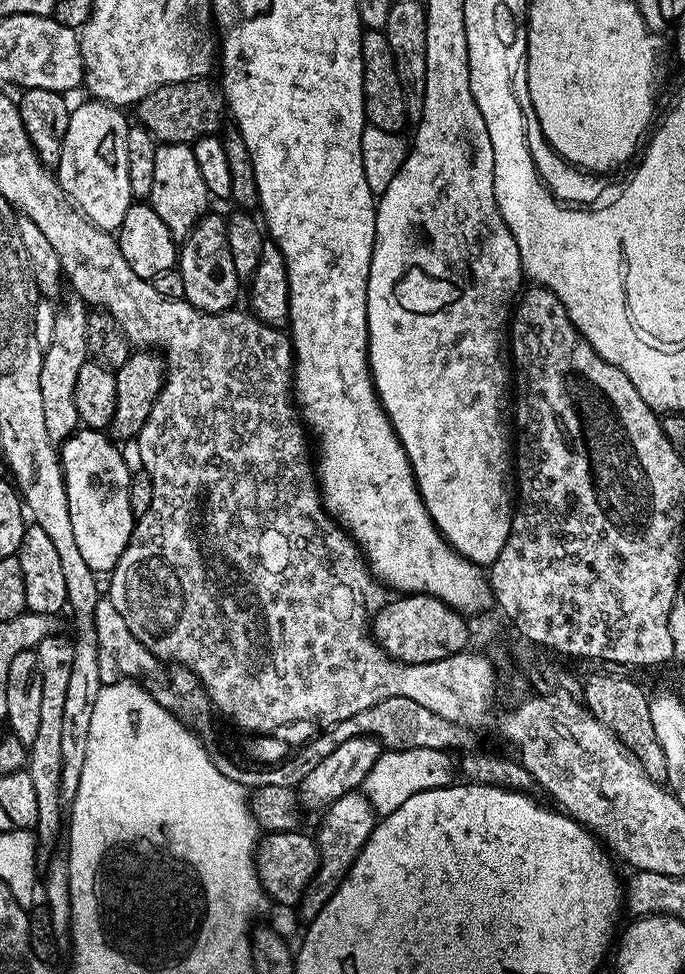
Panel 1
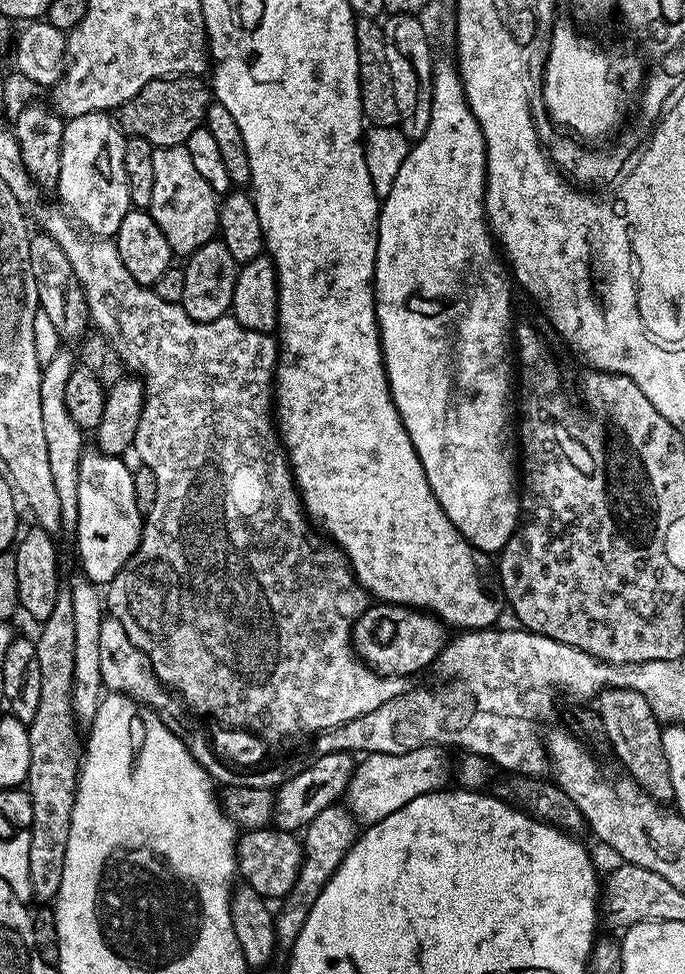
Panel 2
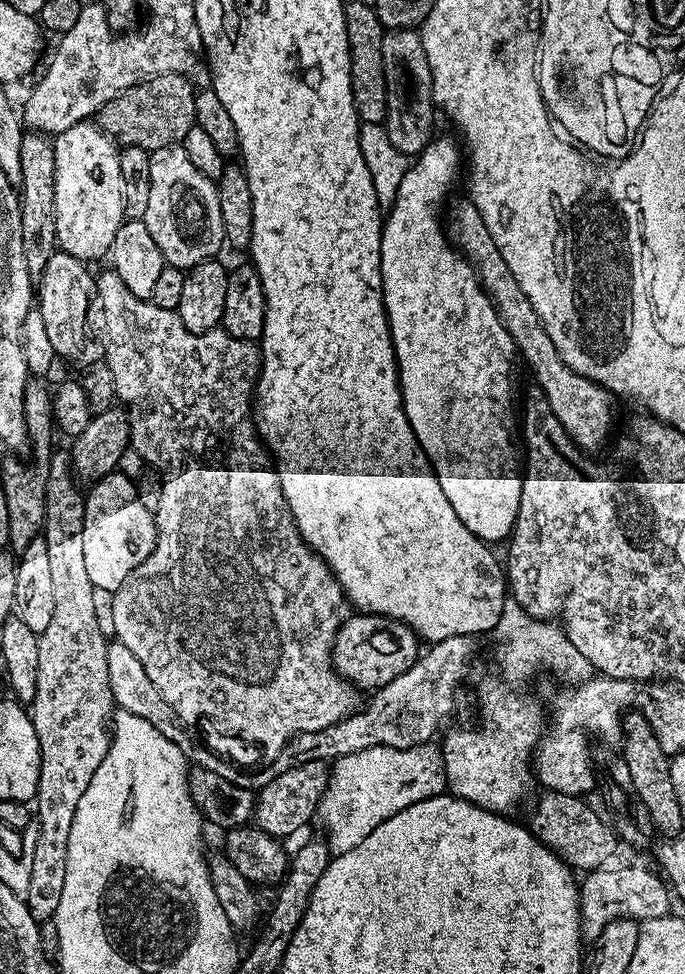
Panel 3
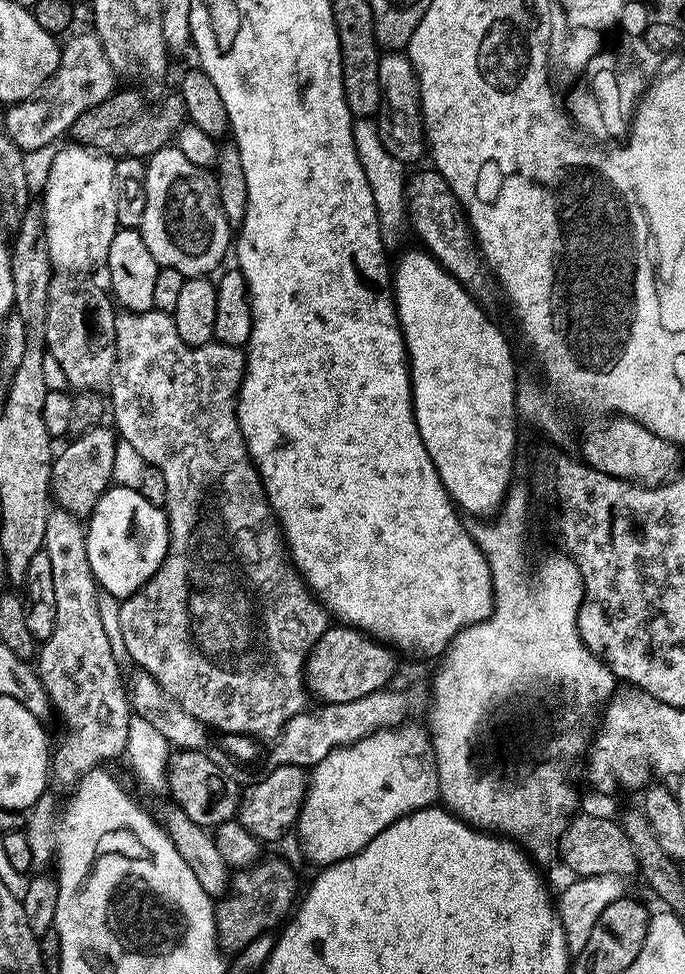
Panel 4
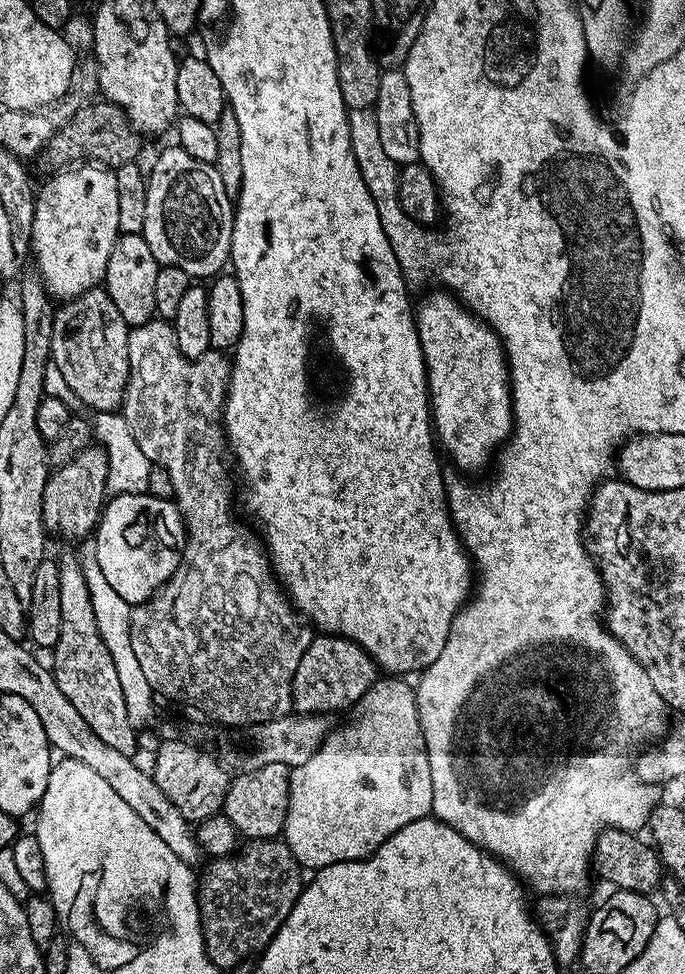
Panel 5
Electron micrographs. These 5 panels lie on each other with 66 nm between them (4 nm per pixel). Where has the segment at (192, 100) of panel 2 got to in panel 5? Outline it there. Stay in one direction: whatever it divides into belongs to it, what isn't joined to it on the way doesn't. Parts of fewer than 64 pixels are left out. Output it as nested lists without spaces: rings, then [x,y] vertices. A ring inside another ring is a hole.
[[[99,102],[80,108],[68,121],[61,123],[44,147],[42,160],[52,167],[52,170],[64,170],[81,162],[91,162],[109,170],[122,167],[123,164],[133,163],[140,152],[142,136],[131,122],[126,112],[116,104]]]

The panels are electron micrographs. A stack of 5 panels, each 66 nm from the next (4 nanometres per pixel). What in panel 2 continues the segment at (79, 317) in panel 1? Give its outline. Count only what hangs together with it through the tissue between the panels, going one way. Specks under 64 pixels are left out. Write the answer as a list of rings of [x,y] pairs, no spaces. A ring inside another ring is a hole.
[[[65,350],[54,354],[50,362],[43,365],[40,373],[40,401],[42,402],[42,430],[46,433],[48,453],[50,454],[50,474],[54,476],[54,490],[58,490],[58,506],[62,506],[61,529],[68,534],[75,533],[78,522],[78,470],[80,458],[85,451],[85,429],[70,418],[66,410],[66,381],[74,367],[74,356]]]

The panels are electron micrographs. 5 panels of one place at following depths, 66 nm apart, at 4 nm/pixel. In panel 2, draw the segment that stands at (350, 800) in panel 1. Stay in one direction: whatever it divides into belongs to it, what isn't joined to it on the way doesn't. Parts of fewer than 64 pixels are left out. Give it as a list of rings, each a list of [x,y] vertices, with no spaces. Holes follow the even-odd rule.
[[[339,803],[331,804],[322,814],[318,814],[307,828],[302,832],[302,843],[304,846],[304,861],[298,870],[298,878],[290,890],[290,894],[285,896],[275,913],[276,921],[276,946],[280,950],[291,950],[298,934],[302,934],[302,926],[306,926],[306,918],[310,918],[310,910],[314,907],[314,902],[318,902],[318,894],[330,882],[334,870],[346,858],[346,854],[352,849],[353,844],[358,839],[358,828],[354,823],[347,807]]]

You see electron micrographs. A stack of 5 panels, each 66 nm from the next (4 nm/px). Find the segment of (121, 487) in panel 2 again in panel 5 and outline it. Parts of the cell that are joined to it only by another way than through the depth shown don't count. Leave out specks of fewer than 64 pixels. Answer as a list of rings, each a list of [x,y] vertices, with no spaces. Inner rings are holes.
[[[113,495],[105,503],[104,512],[100,515],[100,522],[94,533],[95,540],[95,558],[103,564],[102,572],[106,574],[106,579],[114,588],[115,593],[120,594],[131,606],[145,604],[178,570],[182,559],[181,549],[186,543],[184,514],[172,500],[157,502],[152,498],[129,498],[127,495]]]

